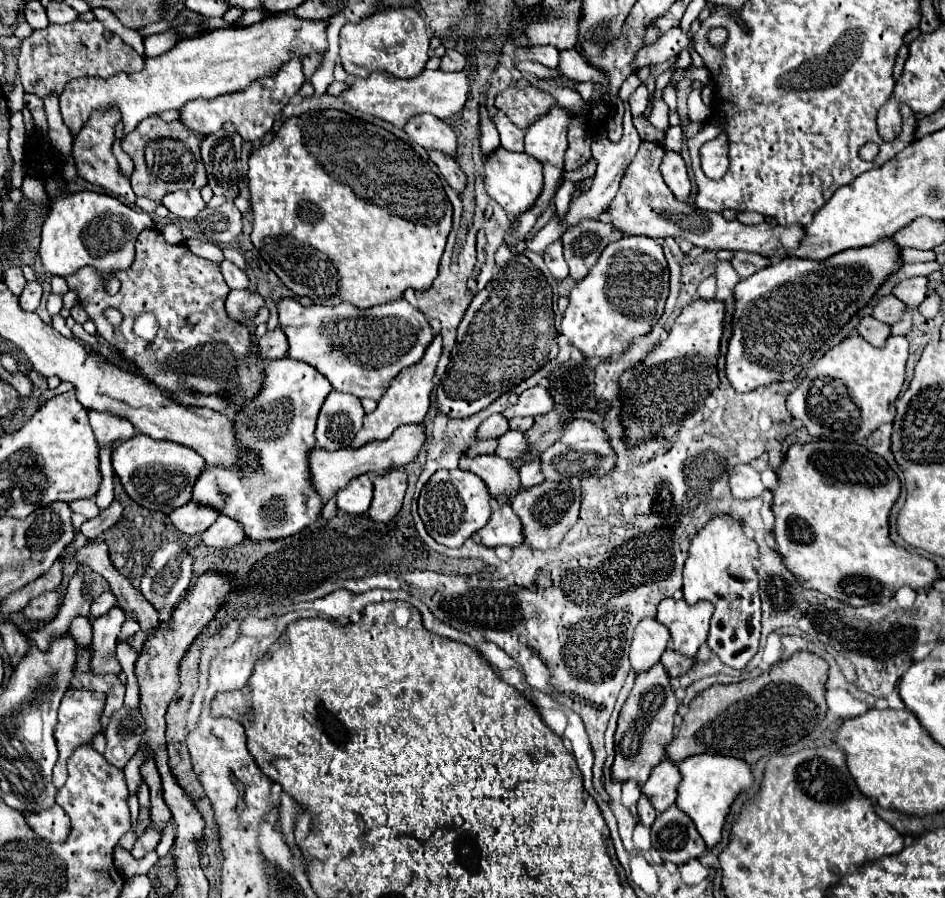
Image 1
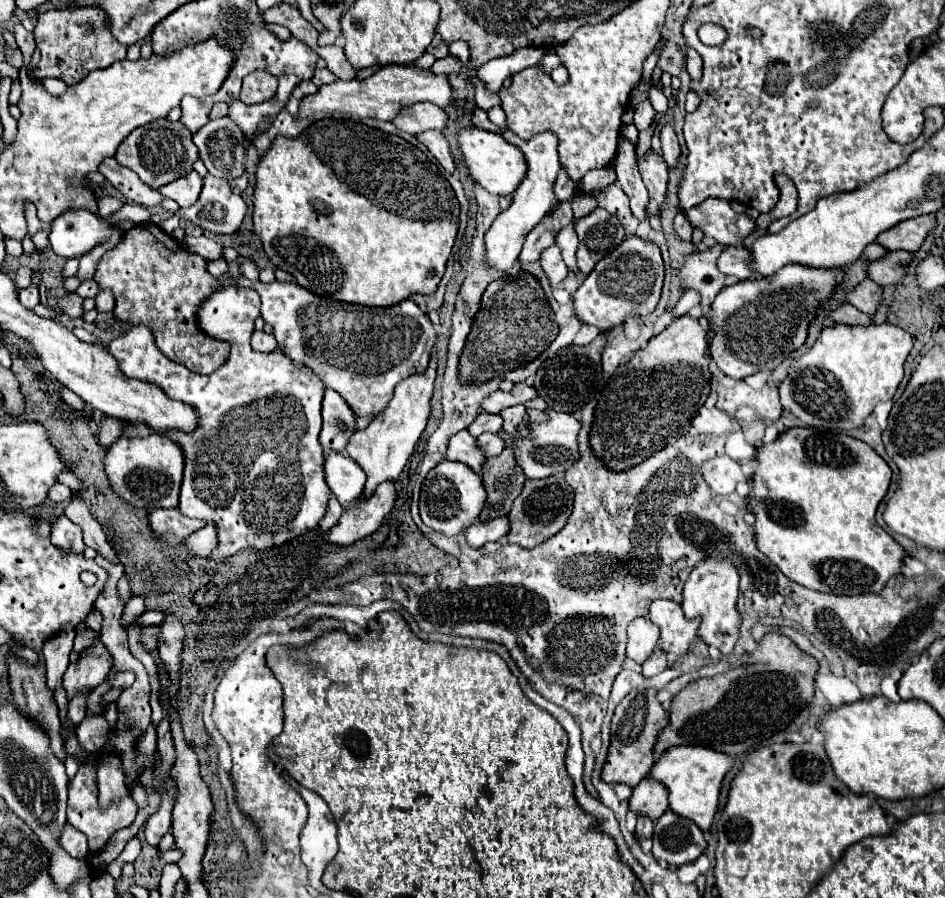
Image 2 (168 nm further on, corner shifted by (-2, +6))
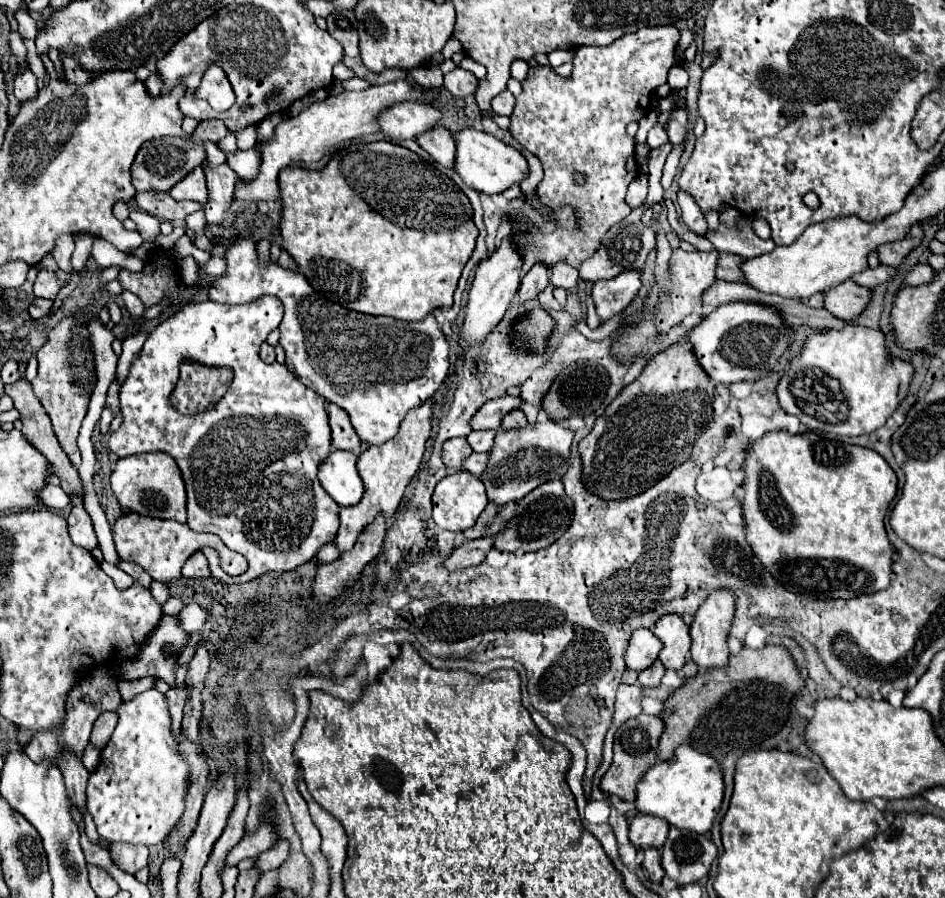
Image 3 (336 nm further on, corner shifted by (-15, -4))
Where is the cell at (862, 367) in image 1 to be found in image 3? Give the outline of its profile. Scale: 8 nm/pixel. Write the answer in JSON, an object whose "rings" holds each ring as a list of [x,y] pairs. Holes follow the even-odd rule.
{"rings":[[[847,323],[843,329],[807,335],[801,353],[791,361],[791,369],[779,379],[775,391],[781,409],[799,417],[811,431],[855,437],[885,425],[907,395],[911,377],[911,363],[889,357],[879,329]]]}

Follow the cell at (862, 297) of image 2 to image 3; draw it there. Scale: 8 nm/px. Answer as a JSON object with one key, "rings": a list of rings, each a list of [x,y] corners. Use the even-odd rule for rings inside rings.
{"rings":[[[847,279],[845,283],[825,291],[823,307],[831,311],[835,317],[847,321],[855,319],[869,305],[869,301],[871,301],[871,291]]]}

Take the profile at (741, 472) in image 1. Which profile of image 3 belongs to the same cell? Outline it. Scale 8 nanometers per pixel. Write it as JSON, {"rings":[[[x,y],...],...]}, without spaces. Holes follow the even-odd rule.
{"rings":[[[709,467],[701,471],[701,475],[695,481],[695,491],[699,497],[707,501],[723,501],[735,495],[735,489],[739,485],[735,483],[731,471],[727,467]]]}

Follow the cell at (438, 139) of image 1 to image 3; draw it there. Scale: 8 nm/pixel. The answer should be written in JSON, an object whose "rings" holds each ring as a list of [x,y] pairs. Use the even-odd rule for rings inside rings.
{"rings":[[[403,101],[403,103],[395,103],[395,105],[387,107],[379,115],[377,123],[379,123],[379,131],[385,137],[391,137],[391,139],[417,139],[419,133],[427,131],[427,127],[433,127],[435,123],[441,123],[441,113],[437,109],[433,109],[431,105],[427,105],[427,103]]]}

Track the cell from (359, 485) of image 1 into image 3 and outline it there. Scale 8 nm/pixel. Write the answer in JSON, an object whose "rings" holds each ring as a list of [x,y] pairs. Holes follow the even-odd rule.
{"rings":[[[333,449],[319,465],[319,481],[339,505],[355,505],[363,497],[363,481],[355,465],[357,455],[341,449]]]}

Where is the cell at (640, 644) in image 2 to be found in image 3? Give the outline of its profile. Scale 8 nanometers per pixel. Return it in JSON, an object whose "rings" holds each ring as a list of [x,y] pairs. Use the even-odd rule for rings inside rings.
{"rings":[[[649,629],[633,631],[623,655],[625,665],[633,671],[643,671],[643,667],[651,665],[657,659],[659,647],[663,647],[663,643],[659,643],[659,639]]]}

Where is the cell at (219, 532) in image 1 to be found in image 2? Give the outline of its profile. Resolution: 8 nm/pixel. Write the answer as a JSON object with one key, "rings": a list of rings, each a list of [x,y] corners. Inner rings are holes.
{"rings":[[[210,523],[210,525],[198,529],[184,541],[184,545],[194,557],[208,557],[218,545],[218,527],[214,523]]]}

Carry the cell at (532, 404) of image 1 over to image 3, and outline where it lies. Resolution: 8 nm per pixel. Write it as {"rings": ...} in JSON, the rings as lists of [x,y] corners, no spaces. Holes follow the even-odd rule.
{"rings":[[[511,395],[499,397],[495,401],[487,401],[473,417],[471,417],[471,429],[479,431],[479,429],[499,429],[501,419],[507,411],[517,409],[523,403],[523,399],[515,399]]]}

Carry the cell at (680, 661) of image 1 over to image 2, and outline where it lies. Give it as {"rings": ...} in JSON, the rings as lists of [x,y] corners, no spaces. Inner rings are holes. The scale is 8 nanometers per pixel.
{"rings":[[[654,649],[652,657],[642,665],[642,675],[644,677],[654,677],[664,669],[668,669],[668,655],[662,649]]]}

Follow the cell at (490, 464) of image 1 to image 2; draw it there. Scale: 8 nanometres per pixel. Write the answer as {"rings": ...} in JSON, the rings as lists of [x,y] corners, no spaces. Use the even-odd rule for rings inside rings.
{"rings":[[[466,431],[456,433],[456,435],[450,439],[446,457],[448,457],[450,461],[466,463],[466,465],[472,467],[476,473],[482,473],[484,463],[486,463],[486,455],[484,455],[484,451],[478,447],[478,441],[476,441],[470,433],[466,433]]]}

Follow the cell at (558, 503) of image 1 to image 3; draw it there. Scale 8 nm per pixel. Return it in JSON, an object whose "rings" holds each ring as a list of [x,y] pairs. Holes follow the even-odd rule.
{"rings":[[[547,481],[541,483],[537,489],[533,489],[529,495],[517,501],[515,519],[509,521],[509,525],[495,537],[495,549],[499,551],[539,551],[543,547],[549,547],[559,539],[567,527],[571,525],[573,515],[573,501],[565,495],[563,483],[559,481]]]}

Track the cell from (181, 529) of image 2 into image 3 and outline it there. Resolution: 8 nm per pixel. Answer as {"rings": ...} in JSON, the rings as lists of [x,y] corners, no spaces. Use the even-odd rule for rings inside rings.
{"rings":[[[125,513],[115,521],[113,541],[115,541],[115,549],[117,549],[121,559],[141,565],[155,581],[179,579],[183,563],[195,551],[199,551],[199,547],[211,547],[215,551],[219,551],[221,553],[219,555],[221,557],[221,569],[225,573],[239,575],[239,573],[245,573],[249,565],[240,553],[232,551],[232,554],[227,554],[229,553],[227,547],[223,545],[223,541],[217,535],[207,535],[207,533],[199,535],[199,533],[191,531],[187,525],[181,525],[175,521],[165,521],[165,519],[155,519],[155,517],[143,517],[139,513]]]}

